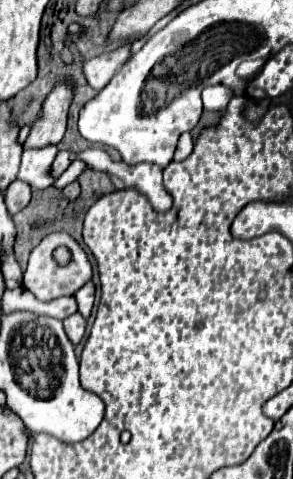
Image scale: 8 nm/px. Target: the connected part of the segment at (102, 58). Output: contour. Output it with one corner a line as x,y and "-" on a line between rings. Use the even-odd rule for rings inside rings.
126,43
114,51
108,51
108,53
102,53
98,57
84,61
82,69
92,89
100,91
116,75
116,71
130,59
130,47
132,45

